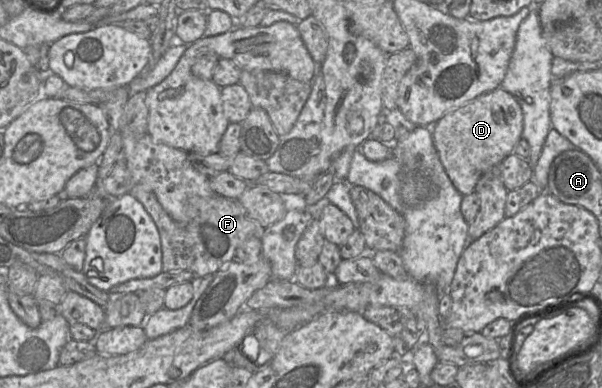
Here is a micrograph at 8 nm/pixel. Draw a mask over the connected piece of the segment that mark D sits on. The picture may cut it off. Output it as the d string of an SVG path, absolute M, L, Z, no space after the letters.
M498 87L479 95L442 116L431 128L434 146L454 187L462 194L474 192L479 178L513 153L522 138L523 112L517 99Z

